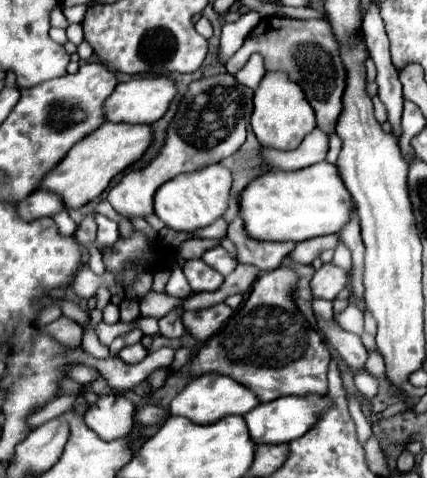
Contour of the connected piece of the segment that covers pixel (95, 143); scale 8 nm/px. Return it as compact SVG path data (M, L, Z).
M105 122L101 128L97 128L93 134L89 134L69 150L65 160L47 174L47 178L43 180L43 188L59 194L69 210L81 208L87 202L99 198L119 172L141 160L151 142L153 142L151 126Z

